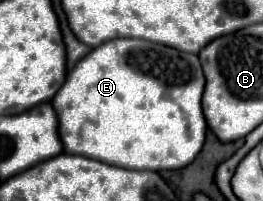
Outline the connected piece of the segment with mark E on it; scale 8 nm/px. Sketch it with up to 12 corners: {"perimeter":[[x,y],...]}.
{"perimeter":[[106,41],[52,99],[62,149],[182,169],[198,55]]}

